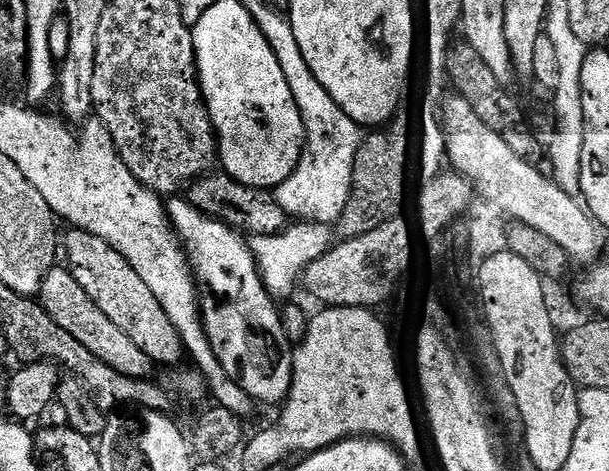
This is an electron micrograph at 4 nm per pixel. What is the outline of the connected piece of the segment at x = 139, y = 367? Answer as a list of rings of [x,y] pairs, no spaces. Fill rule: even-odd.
[[[56,265],[51,268],[39,287],[37,299],[47,310],[49,317],[53,317],[53,321],[57,321],[57,325],[61,325],[65,333],[73,333],[73,337],[77,337],[77,341],[81,341],[81,345],[85,345],[85,349],[93,353],[93,357],[105,361],[125,377],[145,379],[152,374],[151,358],[141,353],[136,343],[123,330],[117,329],[117,325],[113,325],[113,321],[109,321],[109,317],[105,317],[105,313],[101,313],[97,305],[93,305],[93,297],[89,297],[89,293],[85,293],[85,289],[77,285],[73,273],[66,266]]]

